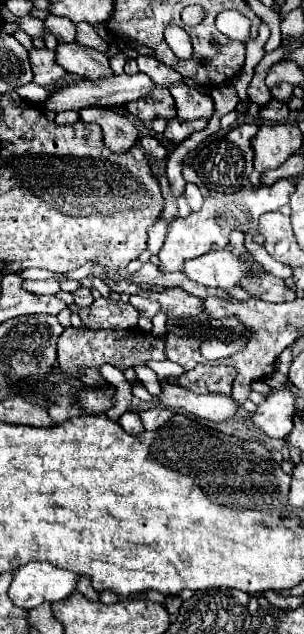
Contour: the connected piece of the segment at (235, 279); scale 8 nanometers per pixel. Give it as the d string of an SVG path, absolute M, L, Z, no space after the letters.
M225 245L205 253L205 257L185 261L183 273L203 287L233 289L241 287L239 281L245 277L265 275L265 269L249 251L245 257L237 257L237 249L233 249L233 245Z

